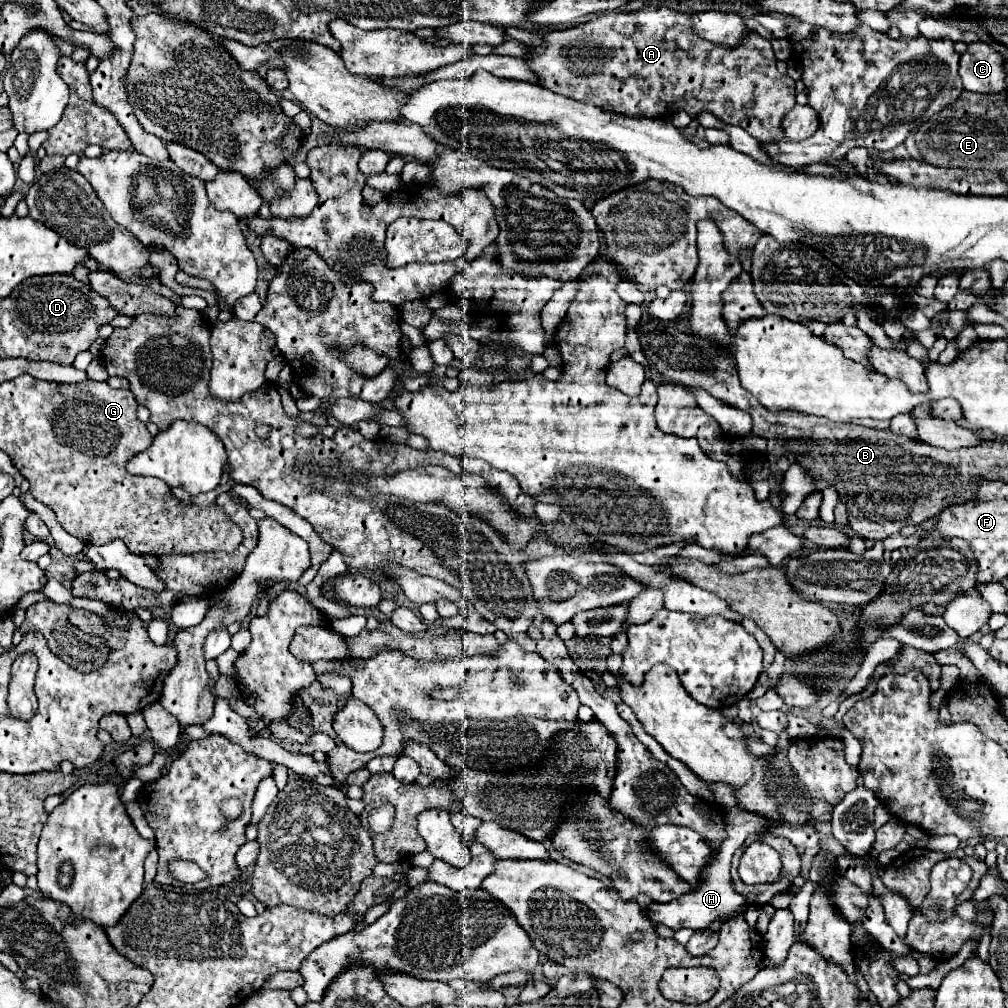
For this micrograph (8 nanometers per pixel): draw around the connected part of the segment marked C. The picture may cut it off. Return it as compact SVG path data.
M973 42L967 46L967 52L959 60L959 76L963 88L969 92L1003 92L1005 90L1005 72L1003 56L997 54L985 42Z

